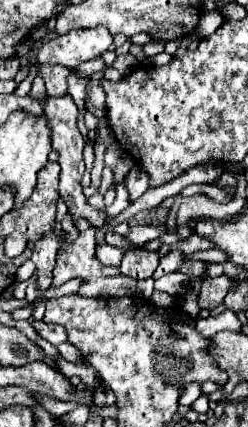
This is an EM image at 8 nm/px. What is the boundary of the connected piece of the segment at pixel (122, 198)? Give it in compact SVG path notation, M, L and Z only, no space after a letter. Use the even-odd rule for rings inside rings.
M124 181L116 186L116 197L110 207L106 207L105 212L108 216L116 216L121 213L129 205L128 191L124 185Z

